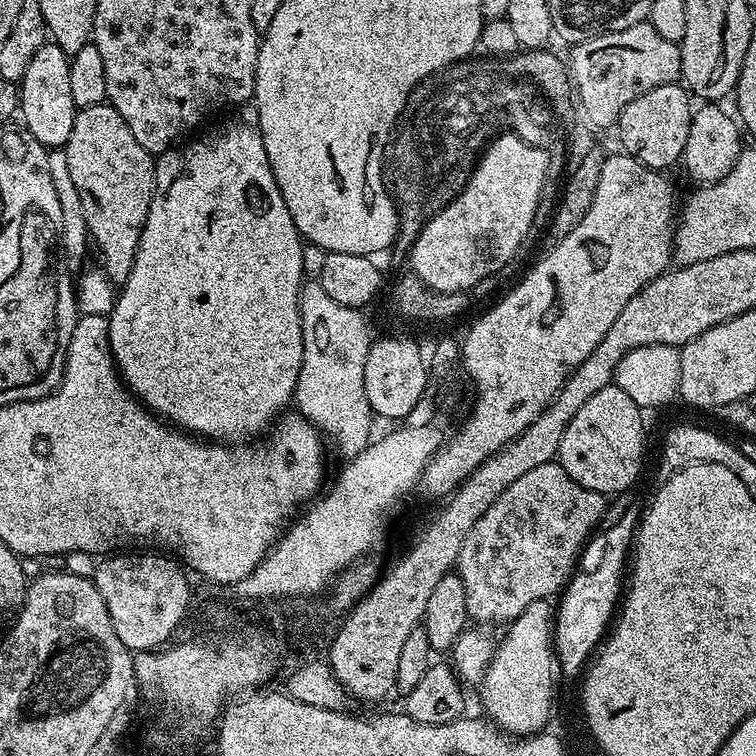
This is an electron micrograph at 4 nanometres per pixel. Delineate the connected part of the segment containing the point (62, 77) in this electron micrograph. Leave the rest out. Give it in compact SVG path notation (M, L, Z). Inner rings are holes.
M46 42L38 54L34 54L30 66L26 66L26 74L18 81L18 116L24 119L23 131L49 150L63 149L70 138L70 130L74 130L78 109L70 95L69 59L57 44Z

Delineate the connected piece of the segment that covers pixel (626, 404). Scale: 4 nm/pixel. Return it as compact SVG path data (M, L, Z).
M609 386L598 390L566 426L558 453L558 463L574 482L586 490L611 494L624 492L640 476L644 464L645 413L626 394L626 390Z

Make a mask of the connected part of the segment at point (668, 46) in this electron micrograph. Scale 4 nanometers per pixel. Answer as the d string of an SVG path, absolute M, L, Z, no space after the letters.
M647 22L584 40L581 44L571 45L570 51L566 63L572 74L580 111L585 121L596 130L608 128L611 124L613 127L622 110L626 110L634 98L646 94L646 90L674 84L681 79L679 44L666 42L666 38L662 38Z

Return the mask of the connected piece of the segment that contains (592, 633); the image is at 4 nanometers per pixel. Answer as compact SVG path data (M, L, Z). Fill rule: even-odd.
M632 512L622 513L609 526L608 533L604 536L605 548L600 561L589 572L584 572L581 576L573 575L563 589L559 597L560 609L558 606L554 612L554 651L561 673L564 671L568 676L579 677L585 671L590 657L597 651L598 645L605 639L622 596L620 579L623 576L625 579L626 576L626 561L634 544L637 527L638 516Z

